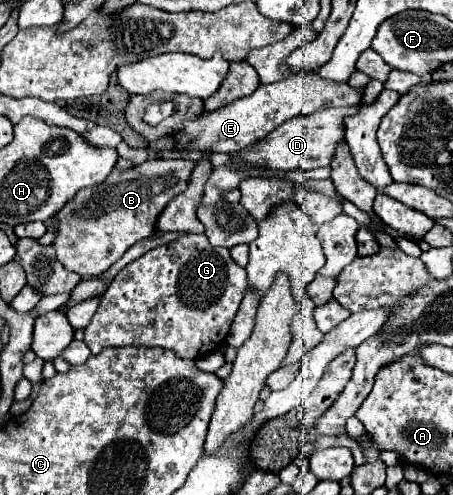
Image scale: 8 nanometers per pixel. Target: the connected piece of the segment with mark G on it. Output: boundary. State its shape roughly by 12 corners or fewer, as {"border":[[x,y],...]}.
{"border":[[205,234],[127,264],[85,328],[91,354],[225,342],[245,268]]}

